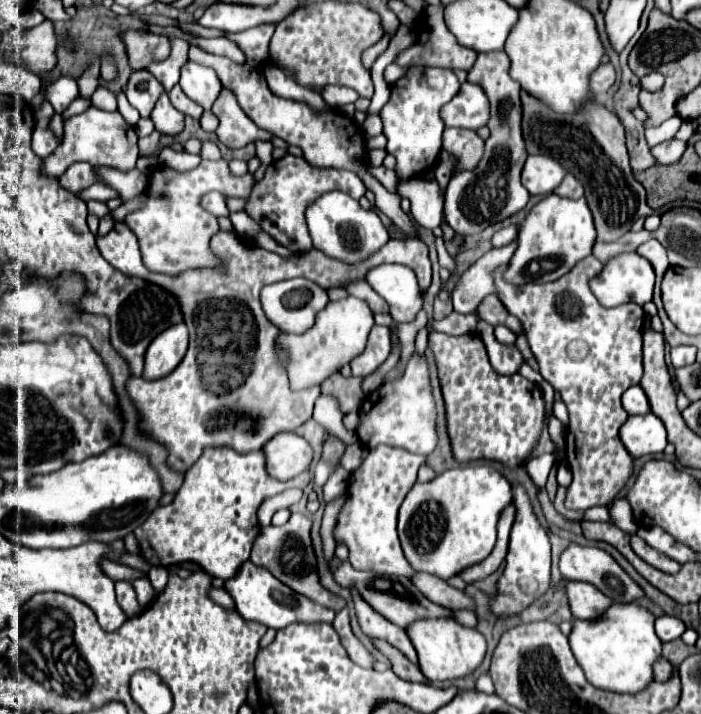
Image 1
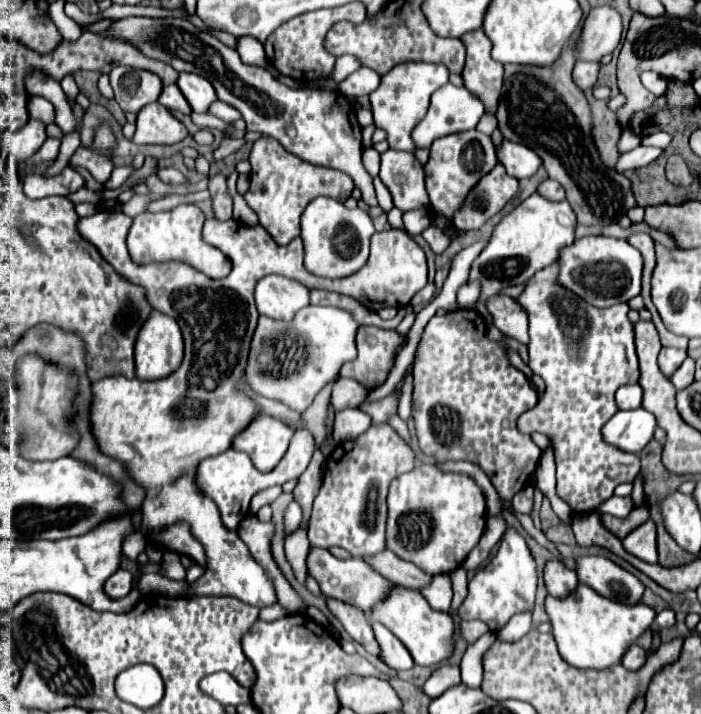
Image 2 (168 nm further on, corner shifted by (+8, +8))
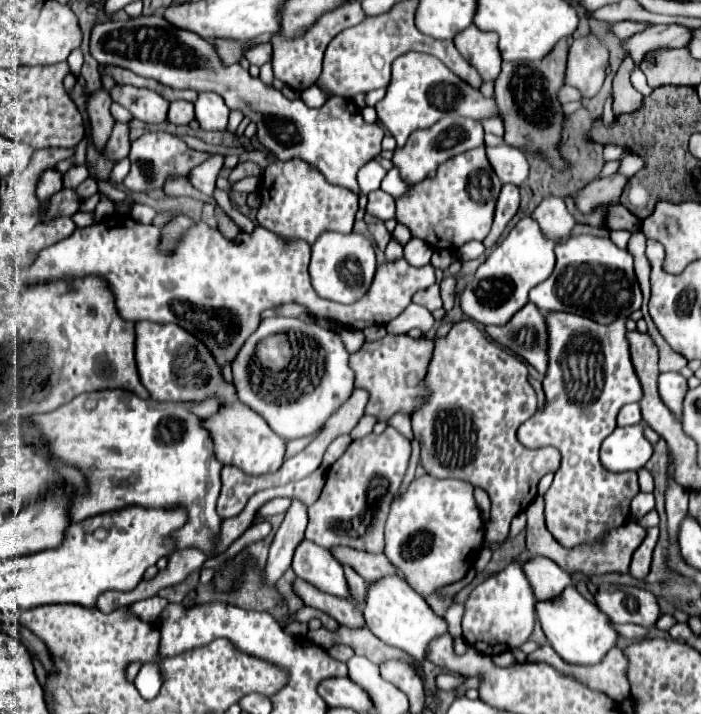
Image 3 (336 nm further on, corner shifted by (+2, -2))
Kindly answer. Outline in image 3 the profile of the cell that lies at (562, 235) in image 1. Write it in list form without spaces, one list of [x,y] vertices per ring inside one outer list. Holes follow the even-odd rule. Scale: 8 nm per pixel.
[[[523,218],[507,234],[507,238],[493,248],[489,258],[477,268],[473,280],[459,296],[459,306],[467,318],[483,326],[503,326],[529,302],[529,290],[551,276],[555,266],[555,240],[543,238],[539,224],[533,218]]]

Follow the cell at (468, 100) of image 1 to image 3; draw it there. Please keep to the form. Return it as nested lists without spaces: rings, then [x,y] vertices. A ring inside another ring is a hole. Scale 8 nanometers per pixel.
[[[443,118],[437,124],[433,124],[431,128],[425,130],[417,130],[415,134],[411,134],[411,138],[407,140],[407,144],[403,148],[395,148],[393,152],[393,166],[399,170],[399,176],[405,184],[417,184],[421,180],[425,180],[433,170],[437,170],[443,162],[447,162],[449,158],[467,152],[471,148],[483,146],[483,126],[471,118]]]

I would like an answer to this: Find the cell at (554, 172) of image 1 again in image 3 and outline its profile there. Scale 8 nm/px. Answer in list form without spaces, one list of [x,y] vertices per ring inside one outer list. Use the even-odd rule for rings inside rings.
[[[501,144],[495,148],[487,146],[487,160],[503,184],[519,186],[529,174],[527,158],[519,148],[513,148],[507,144]]]

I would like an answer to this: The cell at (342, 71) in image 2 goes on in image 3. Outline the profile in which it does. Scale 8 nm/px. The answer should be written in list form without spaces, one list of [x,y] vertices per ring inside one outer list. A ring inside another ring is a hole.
[[[311,86],[311,88],[307,88],[307,90],[301,92],[301,100],[303,100],[309,108],[321,108],[321,106],[325,104],[327,96],[325,96],[323,90],[319,90],[319,86]]]

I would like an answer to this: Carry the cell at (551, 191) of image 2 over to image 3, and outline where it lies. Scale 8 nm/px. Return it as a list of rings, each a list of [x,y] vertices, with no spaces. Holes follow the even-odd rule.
[[[555,196],[545,198],[535,208],[531,218],[539,224],[539,228],[543,230],[543,236],[549,240],[567,238],[571,234],[571,230],[577,226],[577,220],[569,214],[565,202]]]

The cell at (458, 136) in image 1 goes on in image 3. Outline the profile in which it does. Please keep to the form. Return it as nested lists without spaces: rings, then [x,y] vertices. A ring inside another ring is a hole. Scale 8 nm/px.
[[[481,146],[447,160],[439,166],[435,178],[427,178],[395,198],[395,220],[407,226],[413,238],[423,240],[431,248],[455,250],[471,240],[483,240],[489,234],[501,186]]]

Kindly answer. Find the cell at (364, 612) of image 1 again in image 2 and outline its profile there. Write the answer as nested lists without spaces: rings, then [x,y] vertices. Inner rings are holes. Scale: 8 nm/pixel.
[[[373,622],[371,628],[375,632],[377,642],[381,644],[381,658],[383,658],[383,662],[395,672],[409,670],[413,666],[413,658],[411,658],[409,650],[403,646],[403,642],[393,632],[389,632],[389,628],[385,628],[379,622]]]

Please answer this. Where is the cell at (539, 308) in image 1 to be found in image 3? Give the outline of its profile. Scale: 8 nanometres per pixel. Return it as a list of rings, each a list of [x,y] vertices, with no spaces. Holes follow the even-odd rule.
[[[549,312],[545,314],[545,318],[549,326],[549,370],[543,380],[545,406],[543,410],[537,410],[531,420],[521,424],[517,436],[519,442],[527,448],[553,446],[561,452],[561,468],[555,472],[555,480],[545,492],[545,524],[561,546],[575,548],[581,544],[603,542],[609,526],[623,526],[629,522],[629,504],[635,494],[639,494],[637,472],[615,474],[605,470],[599,462],[599,446],[615,430],[615,418],[621,406],[625,406],[627,402],[639,402],[643,392],[631,366],[629,346],[625,338],[625,320],[615,320],[607,326],[601,326],[589,318],[565,312]]]

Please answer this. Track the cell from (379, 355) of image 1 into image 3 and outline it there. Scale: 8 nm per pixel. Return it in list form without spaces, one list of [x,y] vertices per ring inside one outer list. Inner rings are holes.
[[[387,334],[377,342],[365,342],[363,348],[349,358],[349,366],[355,372],[355,388],[369,390],[369,402],[365,414],[377,420],[389,420],[393,414],[413,414],[429,398],[425,384],[429,362],[433,356],[433,340],[413,340],[407,334]]]

